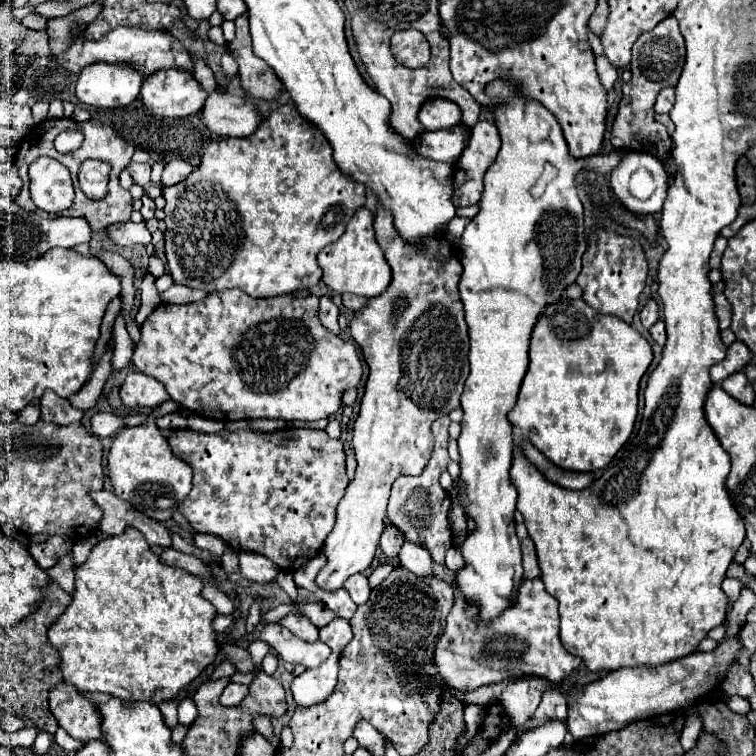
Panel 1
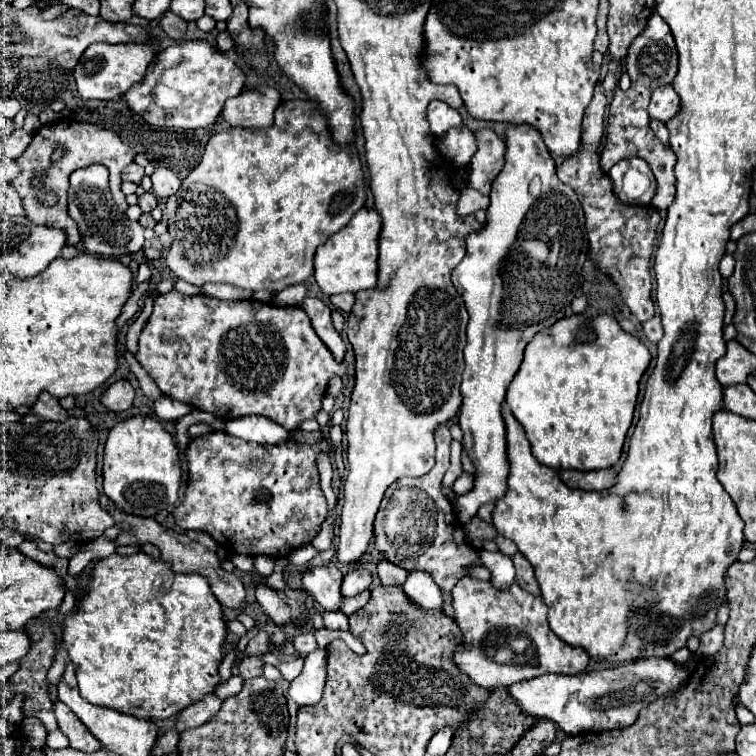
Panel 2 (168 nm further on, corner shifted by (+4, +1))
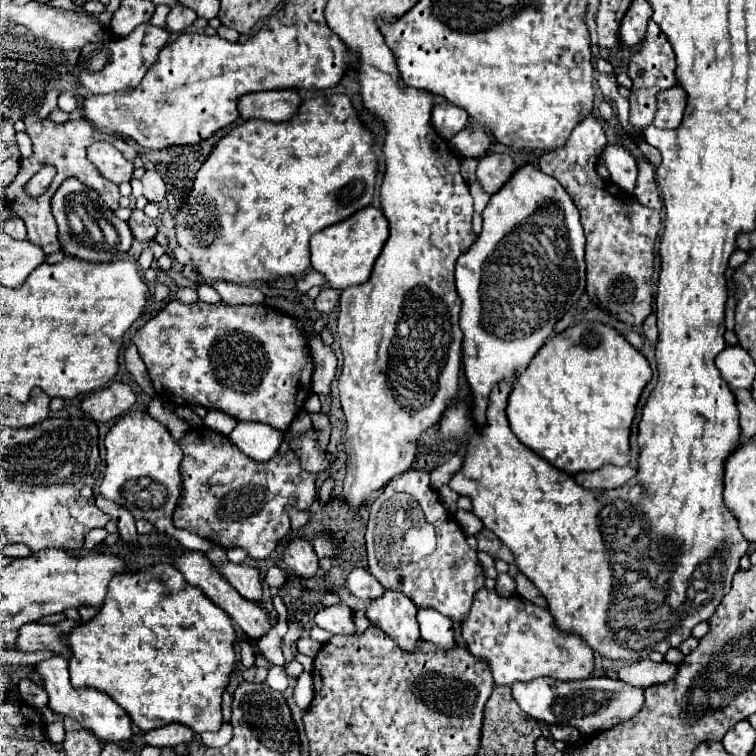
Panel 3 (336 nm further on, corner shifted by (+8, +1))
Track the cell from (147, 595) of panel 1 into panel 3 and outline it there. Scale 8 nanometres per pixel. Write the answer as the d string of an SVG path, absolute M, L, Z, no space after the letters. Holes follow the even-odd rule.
M144 565L138 571L118 573L110 579L104 603L88 623L78 623L68 635L70 681L74 687L92 687L110 695L142 731L168 723L184 723L196 733L218 731L222 725L220 703L236 663L236 631L232 619L184 581L174 565Z

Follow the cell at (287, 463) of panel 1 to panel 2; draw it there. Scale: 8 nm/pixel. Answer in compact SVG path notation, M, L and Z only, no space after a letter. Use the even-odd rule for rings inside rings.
M210 431L192 439L186 457L188 457L188 483L184 491L182 503L174 511L176 525L182 531L194 529L208 533L222 549L244 555L268 555L268 557L284 557L290 555L292 549L312 541L320 525L326 519L326 497L320 489L320 475L316 467L318 453L330 453L326 441L316 445L304 445L286 441L278 447L260 447L256 443L246 443L238 437L226 435L224 431Z

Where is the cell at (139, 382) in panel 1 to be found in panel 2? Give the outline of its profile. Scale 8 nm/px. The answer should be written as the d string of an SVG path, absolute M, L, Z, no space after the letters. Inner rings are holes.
M128 381L112 383L104 391L104 395L100 397L100 403L112 413L122 413L122 411L130 409L132 401L134 401L134 389L132 389L132 385Z

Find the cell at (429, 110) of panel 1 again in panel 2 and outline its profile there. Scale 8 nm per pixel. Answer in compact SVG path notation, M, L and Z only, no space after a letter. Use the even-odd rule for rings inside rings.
M434 101L428 107L428 121L430 121L430 129L434 135L444 135L448 129L462 125L462 117L456 109L452 109L450 105L442 103L442 101Z

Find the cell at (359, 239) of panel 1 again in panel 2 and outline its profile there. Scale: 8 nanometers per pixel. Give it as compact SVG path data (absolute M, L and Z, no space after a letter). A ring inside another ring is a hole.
M362 207L350 223L332 235L326 243L316 249L314 255L314 279L322 293L356 293L376 283L376 261L378 261L378 235L382 229L382 219L376 209Z

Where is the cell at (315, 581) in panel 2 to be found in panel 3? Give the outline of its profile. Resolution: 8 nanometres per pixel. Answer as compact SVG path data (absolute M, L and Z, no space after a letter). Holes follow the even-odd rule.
M292 539L282 553L282 561L300 579L312 579L318 571L318 557L314 547L304 539Z

